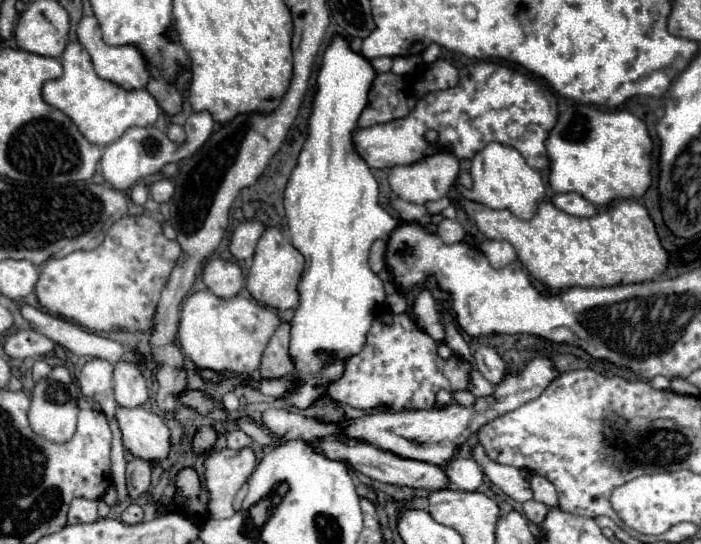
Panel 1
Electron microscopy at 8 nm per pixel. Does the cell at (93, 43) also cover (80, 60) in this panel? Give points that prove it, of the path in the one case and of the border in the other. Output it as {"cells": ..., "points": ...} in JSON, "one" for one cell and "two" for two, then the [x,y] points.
{"cells":"two","points":[[74,39],[80,41],[81,46],[91,56],[95,72],[99,78],[119,84],[125,90],[145,88]]}

